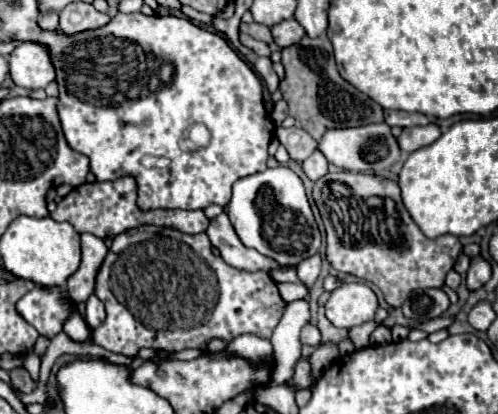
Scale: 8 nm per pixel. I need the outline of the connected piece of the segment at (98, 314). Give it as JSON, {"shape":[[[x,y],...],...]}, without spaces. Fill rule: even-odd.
{"shape":[[[91,294],[85,302],[85,320],[91,328],[97,328],[103,320],[105,320],[105,308],[103,308],[103,302]]]}

